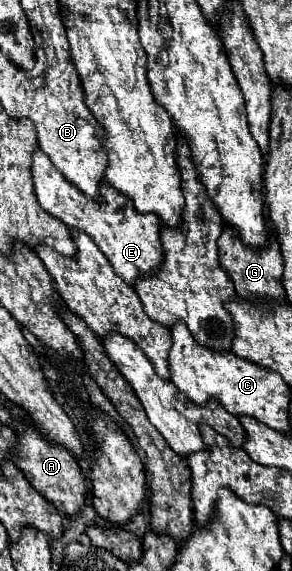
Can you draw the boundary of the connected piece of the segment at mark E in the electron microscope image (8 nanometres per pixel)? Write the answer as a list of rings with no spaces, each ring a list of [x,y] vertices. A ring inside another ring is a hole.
[[[36,148],[32,156],[32,180],[40,206],[54,218],[62,220],[68,228],[84,230],[98,244],[102,254],[110,260],[114,272],[122,276],[124,282],[132,284],[138,276],[146,276],[160,266],[164,252],[160,246],[160,218],[156,214],[140,214],[128,196],[114,190],[104,180],[98,188],[102,194],[98,200],[86,196],[72,182],[68,182],[62,172],[56,170],[56,166],[40,148]]]

